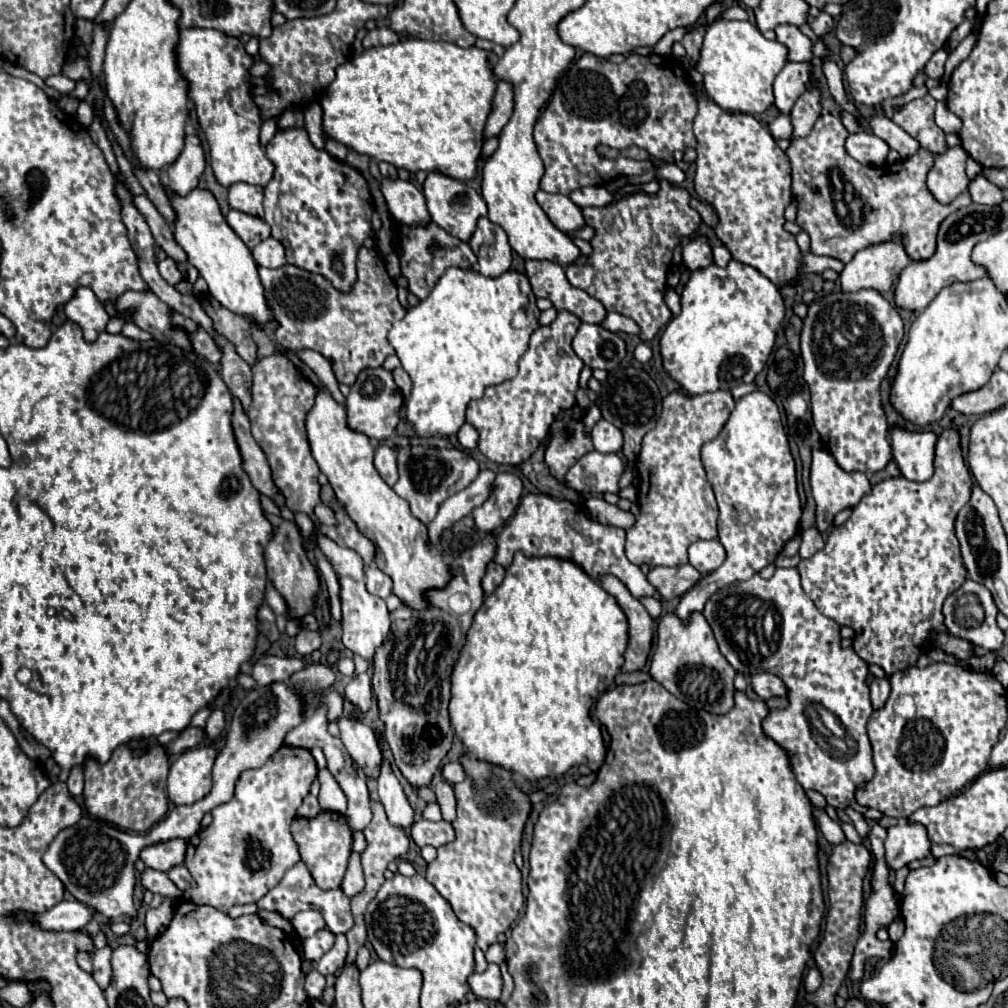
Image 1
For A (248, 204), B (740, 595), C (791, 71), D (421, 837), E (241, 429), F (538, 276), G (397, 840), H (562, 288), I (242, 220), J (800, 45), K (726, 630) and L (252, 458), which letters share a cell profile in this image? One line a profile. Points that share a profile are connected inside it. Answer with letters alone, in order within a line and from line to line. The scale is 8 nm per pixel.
A
B K
C
D
E L
F H
G
I
J

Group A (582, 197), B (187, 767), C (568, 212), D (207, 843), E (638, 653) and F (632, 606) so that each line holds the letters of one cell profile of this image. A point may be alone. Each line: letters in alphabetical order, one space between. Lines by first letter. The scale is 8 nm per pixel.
A
B
C
D
E F

